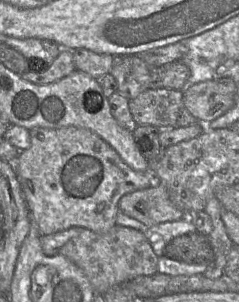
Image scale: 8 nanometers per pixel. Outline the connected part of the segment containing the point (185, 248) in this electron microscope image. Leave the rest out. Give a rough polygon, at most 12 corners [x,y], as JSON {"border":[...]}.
{"border":[[198,232],[172,239],[157,271],[202,275],[215,250]]}

